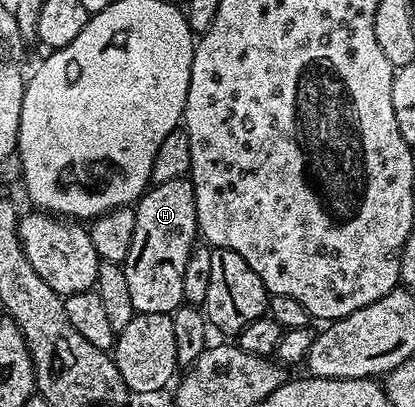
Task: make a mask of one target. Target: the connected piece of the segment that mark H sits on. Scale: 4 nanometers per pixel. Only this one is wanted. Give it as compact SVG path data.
M177 179L149 188L135 206L132 242L122 262L136 313L173 314L184 301L183 272L198 241L196 191L191 180Z

